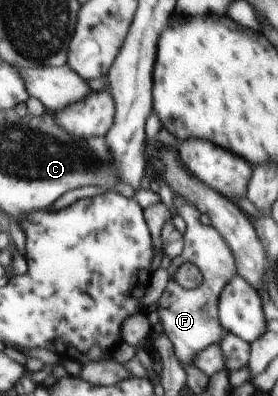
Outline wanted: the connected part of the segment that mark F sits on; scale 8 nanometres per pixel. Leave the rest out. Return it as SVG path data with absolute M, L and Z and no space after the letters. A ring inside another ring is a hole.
M174 193L173 205L178 216L184 219L186 232L183 234L184 248L182 254L167 268L170 279L162 297L156 303L159 321L163 332L167 335L174 347L174 353L180 363L191 365L194 357L213 344L220 344L224 338L224 331L218 319L218 299L226 283L237 275L232 251L222 239L222 235L213 226L203 225L200 222L200 211L182 195ZM184 263L194 264L202 273L202 284L196 289L184 289L175 280L175 274Z

